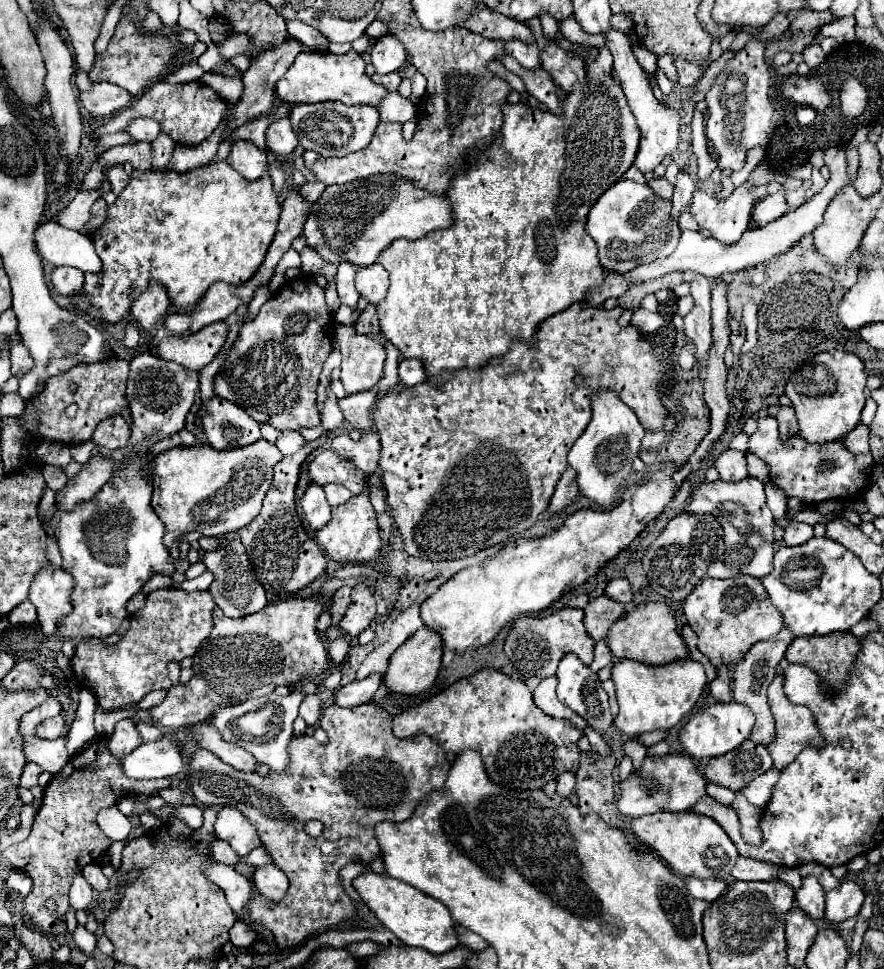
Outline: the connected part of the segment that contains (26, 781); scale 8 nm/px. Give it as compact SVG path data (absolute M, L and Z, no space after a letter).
M28 763L28 765L26 765L26 769L24 769L24 773L22 773L20 785L22 785L22 787L26 787L26 789L30 789L30 787L38 785L38 777L40 777L40 773L42 773L42 767L40 767L40 765Z

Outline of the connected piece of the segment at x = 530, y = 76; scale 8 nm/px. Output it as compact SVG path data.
M502 55L502 57L498 57L498 61L508 69L508 71L512 71L512 73L516 73L522 81L524 81L524 85L526 85L526 89L528 89L528 93L532 95L532 97L536 97L540 103L544 103L544 105L548 105L548 109L552 111L552 113L562 113L562 103L558 101L558 97L556 97L556 87L554 87L554 81L552 81L552 77L550 77L550 73L548 71L544 71L542 67L538 67L538 69L524 69L514 57L510 57L510 55Z

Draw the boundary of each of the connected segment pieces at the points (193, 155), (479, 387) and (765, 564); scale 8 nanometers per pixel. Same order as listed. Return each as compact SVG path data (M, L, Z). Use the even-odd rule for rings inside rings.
M222 121L218 125L218 129L210 135L210 139L202 141L200 145L194 145L194 147L188 147L188 145L176 145L174 153L172 153L172 159L168 163L168 169L172 171L180 171L180 173L186 173L190 169L196 169L196 167L204 167L212 161L212 157L216 155L216 147L220 143L220 135L224 131L224 125L226 121Z
M574 303L568 309L560 311L558 315L550 315L548 319L544 319L536 333L534 333L534 343L522 343L522 341L512 341L510 343L510 351L502 357L494 357L490 359L484 367L462 367L460 371L442 371L438 377L428 377L426 381L414 385L414 387L406 387L402 383L390 387L382 399L376 401L374 411L372 411L372 419L374 419L374 427L378 429L380 435L380 459L378 459L378 467L382 471L382 483L386 487L386 501L390 505L390 515L394 517L394 523L404 539L404 549L408 555L412 557L420 557L420 559L432 559L432 561L442 561L442 559L458 559L458 557L468 557L474 555L480 549L498 545L502 541L506 541L508 537L516 535L516 533L524 533L528 527L532 527L540 515L544 513L544 509L550 503L550 497L554 493L554 487L558 483L558 479L562 477L562 473L566 471L568 463L564 457L564 449L570 451L570 447L574 445L574 441L582 435L582 431L588 427L590 417L592 417L592 407L590 407L590 397L596 389L614 389L620 399L632 407L632 411L638 415L640 423L646 427L646 431L650 429L662 429L664 427L664 419L666 419L666 407L660 403L658 399L658 391L664 383L668 383L672 379L674 373L674 365L670 359L662 359L658 355L652 353L650 343L646 341L646 337L634 327L620 327L618 325L618 317L622 315L622 309L614 307L610 311L602 309L602 307L586 307L586 303ZM580 375L584 377L584 385L576 385L574 377Z
M746 477L738 483L726 483L726 481L704 481L700 483L690 499L692 513L710 513L718 519L718 523L724 529L724 543L726 543L726 553L722 559L714 561L708 567L708 577L714 579L730 579L734 575L752 575L752 577L766 577L772 571L772 557L774 557L774 537L772 537L772 527L774 527L774 517L766 505L766 495L764 495L764 483Z

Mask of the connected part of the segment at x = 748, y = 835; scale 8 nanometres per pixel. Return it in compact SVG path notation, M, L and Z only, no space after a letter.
M736 793L736 799L732 803L732 809L738 813L744 841L748 845L759 846L762 842L762 835L759 829L760 819L762 819L762 809L750 805L740 793Z

